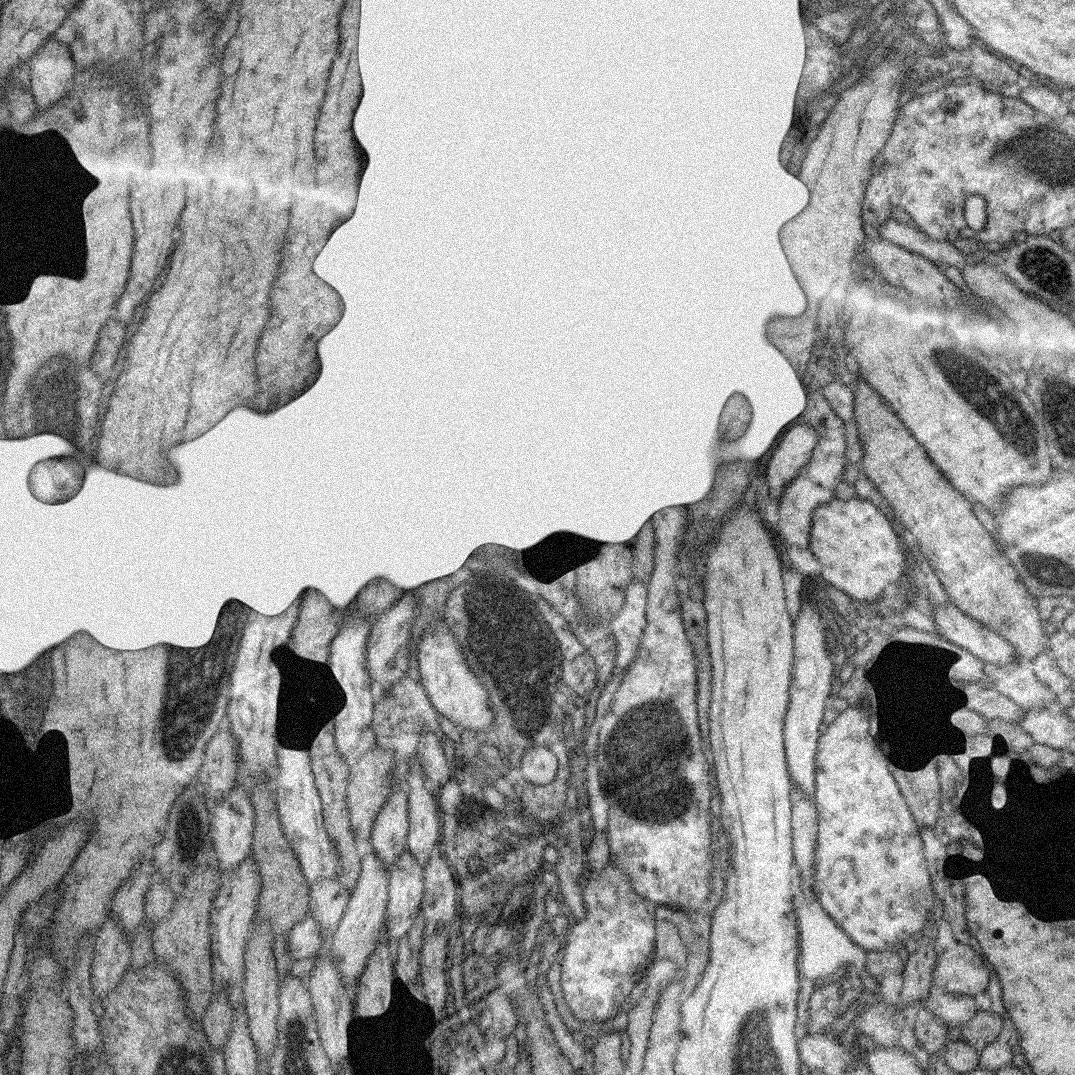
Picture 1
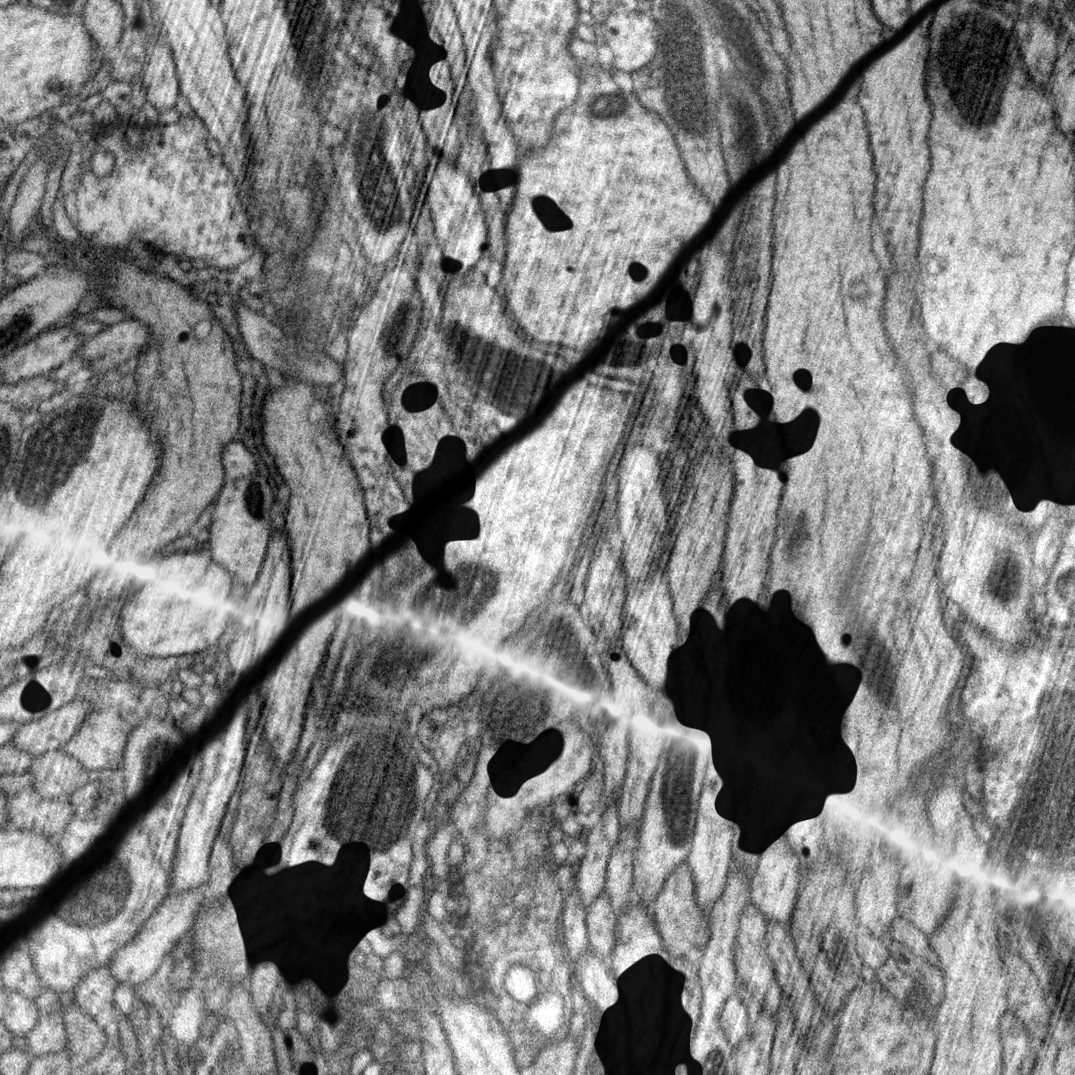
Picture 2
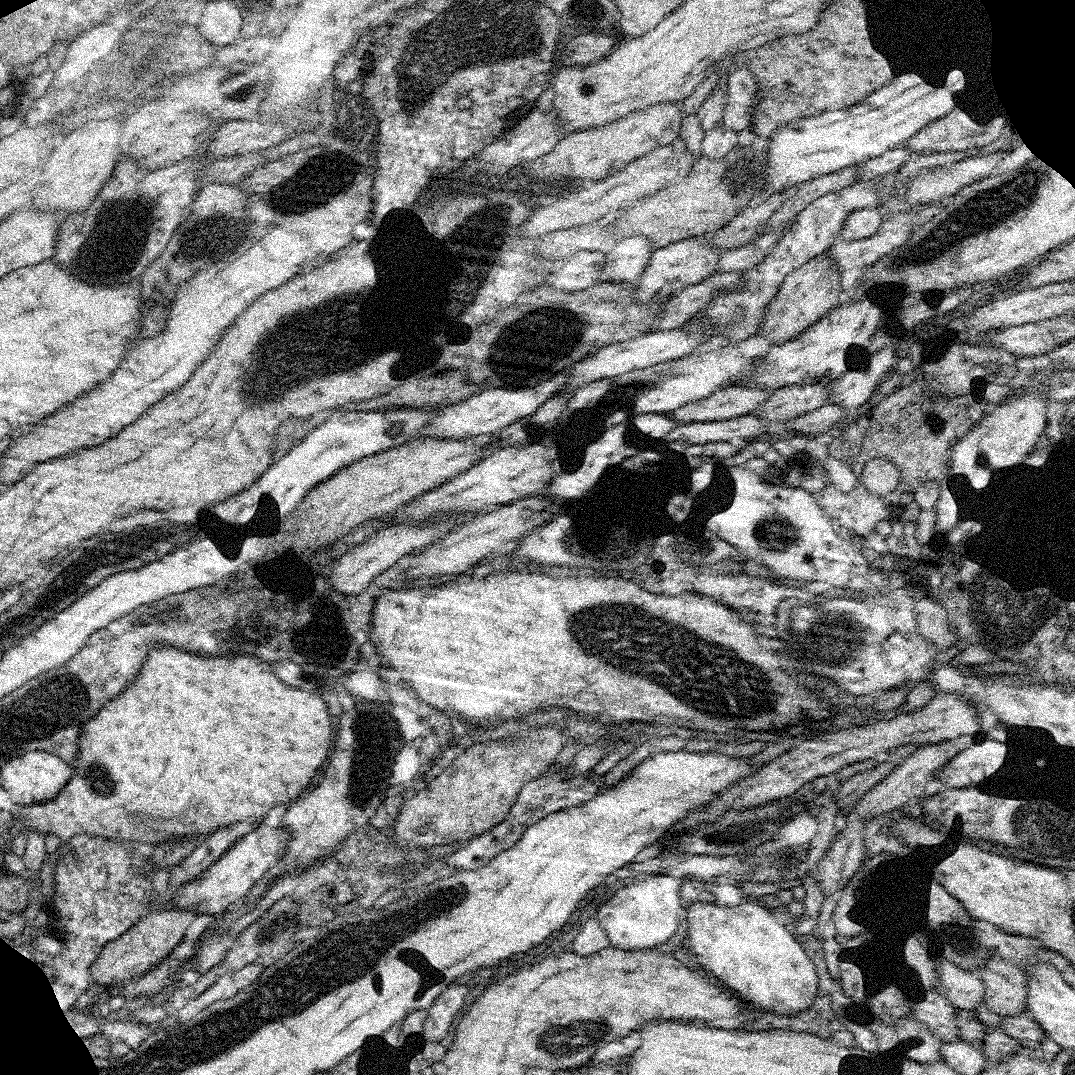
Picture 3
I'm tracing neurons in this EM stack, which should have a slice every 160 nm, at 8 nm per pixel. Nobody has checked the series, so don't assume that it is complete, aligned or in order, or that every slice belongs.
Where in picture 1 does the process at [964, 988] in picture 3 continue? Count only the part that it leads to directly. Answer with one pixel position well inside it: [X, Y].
[961, 722]

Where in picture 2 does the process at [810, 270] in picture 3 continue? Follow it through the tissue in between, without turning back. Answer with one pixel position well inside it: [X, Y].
[682, 924]

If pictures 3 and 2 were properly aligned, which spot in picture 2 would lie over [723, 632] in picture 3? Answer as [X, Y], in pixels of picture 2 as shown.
[427, 704]

